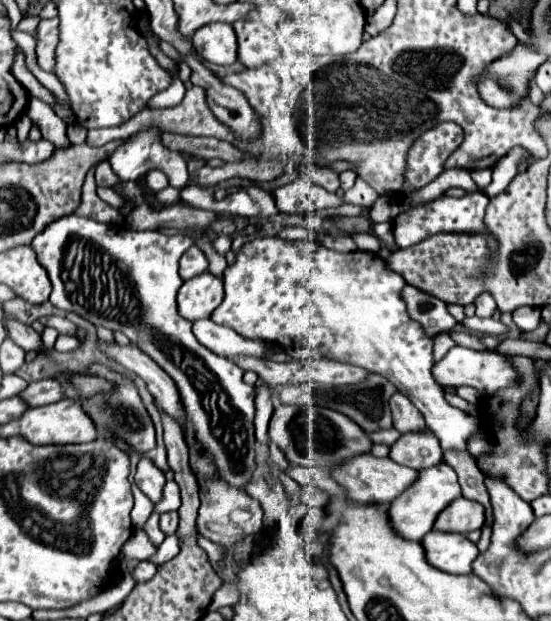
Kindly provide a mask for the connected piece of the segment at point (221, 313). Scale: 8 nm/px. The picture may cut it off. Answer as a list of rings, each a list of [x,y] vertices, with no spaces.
[[[258,237],[240,247],[236,261],[226,267],[224,275],[224,301],[212,311],[210,319],[218,325],[232,327],[238,335],[248,339],[262,339],[280,347],[288,347],[290,341],[298,341],[316,349],[322,357],[334,357],[334,361],[344,361],[348,365],[358,365],[370,369],[392,381],[396,389],[406,395],[426,419],[426,427],[440,439],[442,449],[466,449],[466,439],[480,431],[480,421],[452,405],[444,399],[444,389],[434,381],[430,369],[434,365],[432,339],[426,337],[424,329],[412,321],[406,313],[406,303],[400,297],[406,281],[388,269],[376,253],[340,253],[326,249],[312,239],[306,241],[286,241],[280,237]]]

